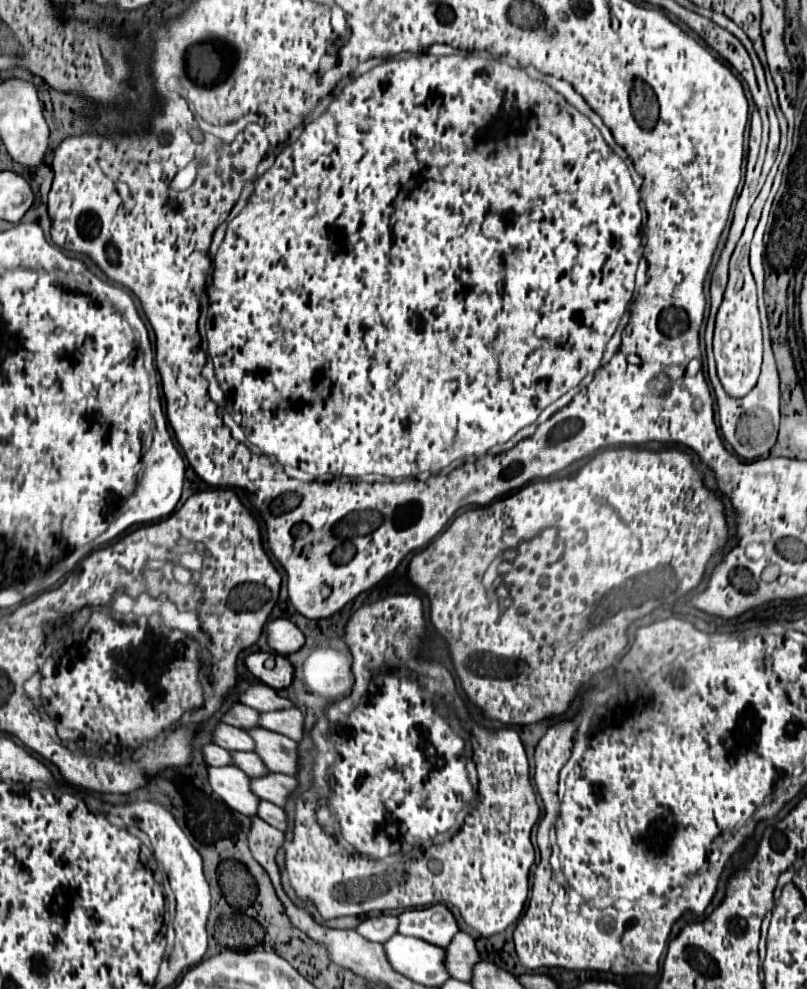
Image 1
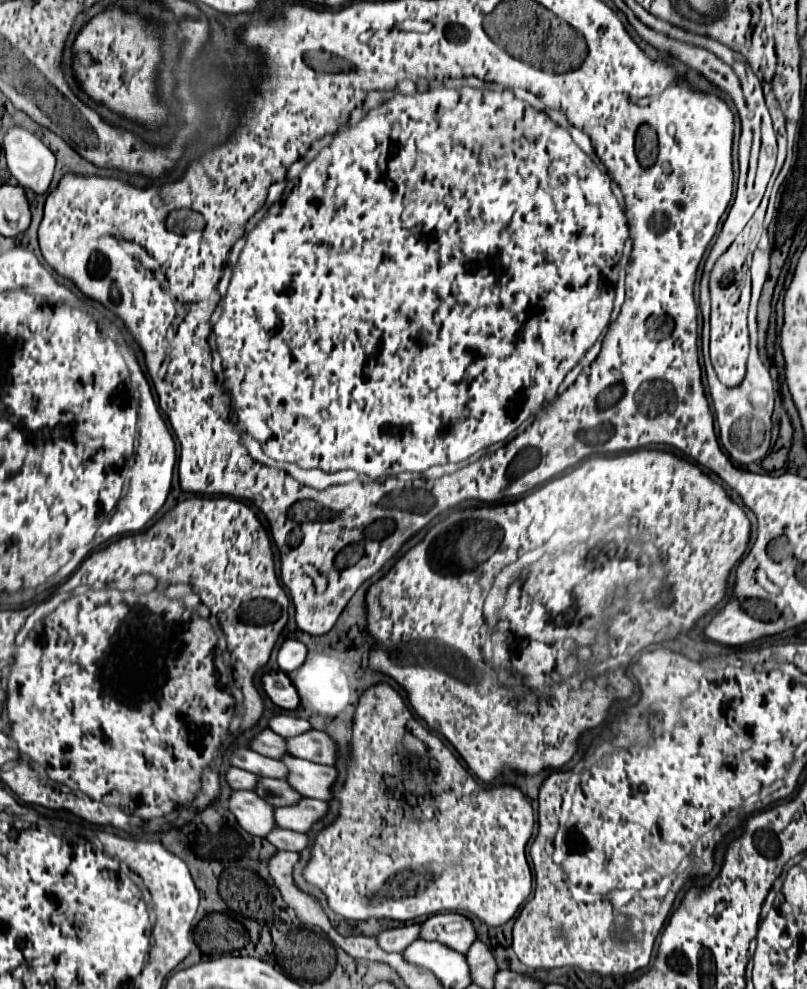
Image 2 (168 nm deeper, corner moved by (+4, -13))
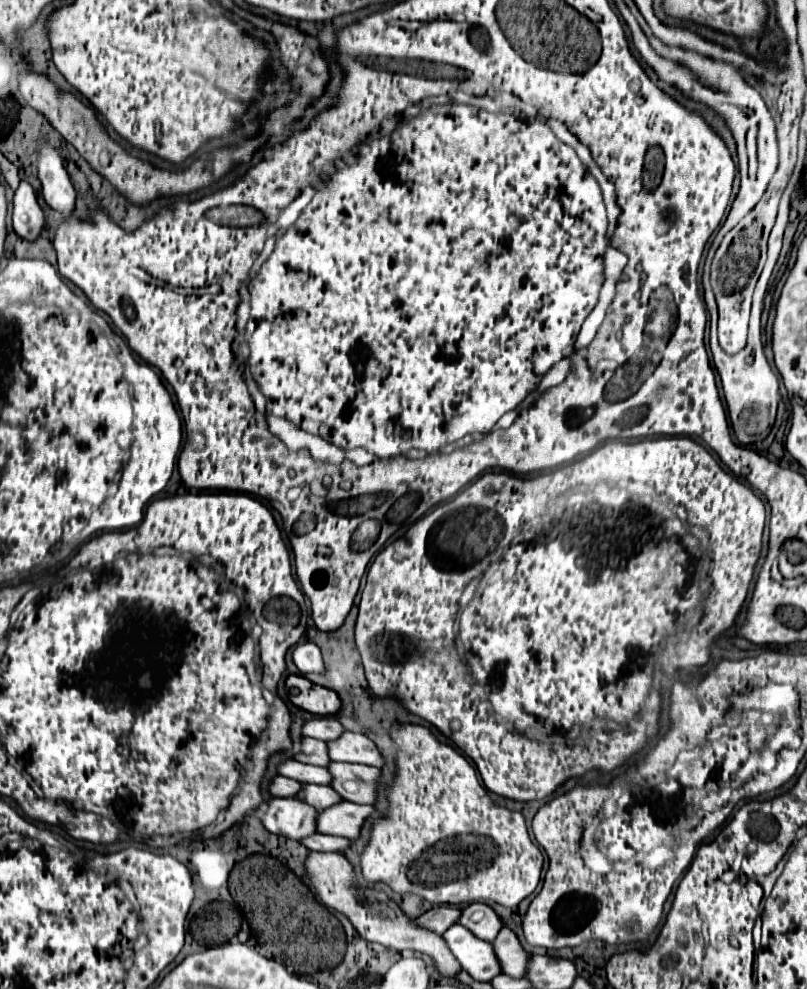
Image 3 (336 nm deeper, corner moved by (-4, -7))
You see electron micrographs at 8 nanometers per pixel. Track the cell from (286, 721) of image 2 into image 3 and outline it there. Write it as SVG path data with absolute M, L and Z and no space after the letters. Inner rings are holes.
M312 717L312 719L304 721L304 725L302 725L302 735L314 737L320 741L336 739L342 731L344 731L344 727L336 719L330 719L330 717Z

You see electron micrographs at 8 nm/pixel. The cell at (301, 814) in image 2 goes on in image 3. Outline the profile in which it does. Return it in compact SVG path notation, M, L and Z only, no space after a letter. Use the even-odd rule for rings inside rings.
M340 801L328 809L318 811L316 815L316 831L338 835L346 839L356 839L360 835L360 827L364 819L372 813L370 805L358 805L350 801Z

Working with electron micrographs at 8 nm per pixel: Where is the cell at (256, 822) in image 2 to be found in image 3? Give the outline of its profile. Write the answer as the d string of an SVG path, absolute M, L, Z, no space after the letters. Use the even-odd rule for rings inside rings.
M270 797L262 805L262 823L270 833L290 839L302 839L316 833L316 809L294 797Z

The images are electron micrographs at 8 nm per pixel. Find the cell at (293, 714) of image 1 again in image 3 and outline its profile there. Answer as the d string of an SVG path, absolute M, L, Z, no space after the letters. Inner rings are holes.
M344 731L338 739L326 741L328 757L332 761L346 761L346 763L364 763L372 767L382 767L382 757L376 745L362 733Z

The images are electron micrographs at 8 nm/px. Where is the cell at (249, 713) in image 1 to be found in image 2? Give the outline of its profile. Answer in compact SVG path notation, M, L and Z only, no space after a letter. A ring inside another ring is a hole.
M264 729L256 735L256 739L252 741L252 749L262 753L264 757L272 757L272 759L282 759L284 755L288 755L286 749L286 739L282 739L280 735L276 735L272 729Z

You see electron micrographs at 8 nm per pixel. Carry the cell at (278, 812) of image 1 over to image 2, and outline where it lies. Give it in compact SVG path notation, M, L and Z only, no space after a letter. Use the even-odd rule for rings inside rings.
M274 829L268 837L266 837L276 849L280 851L304 851L310 847L310 839L304 833L294 833L290 829Z

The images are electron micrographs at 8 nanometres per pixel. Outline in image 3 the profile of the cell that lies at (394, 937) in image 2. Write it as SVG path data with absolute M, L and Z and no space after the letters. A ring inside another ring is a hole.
M440 905L440 907L432 907L430 911L426 911L424 915L420 915L414 923L416 925L422 925L424 929L430 929L438 935L442 935L448 927L452 927L456 923L460 915L460 909L458 907L446 907L446 905Z

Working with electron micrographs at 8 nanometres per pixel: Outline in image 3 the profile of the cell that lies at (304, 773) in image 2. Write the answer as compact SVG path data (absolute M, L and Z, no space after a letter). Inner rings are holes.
M328 763L328 773L332 773L330 787L342 795L342 799L362 805L372 805L376 801L376 781L380 769L354 763Z

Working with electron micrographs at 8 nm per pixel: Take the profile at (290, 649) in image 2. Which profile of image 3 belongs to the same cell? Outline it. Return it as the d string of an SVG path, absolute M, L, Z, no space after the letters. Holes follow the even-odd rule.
M298 643L294 647L294 653L292 653L292 659L294 659L294 665L300 669L302 675L306 673L322 673L324 671L324 663L322 663L322 655L320 655L320 649L316 643Z

